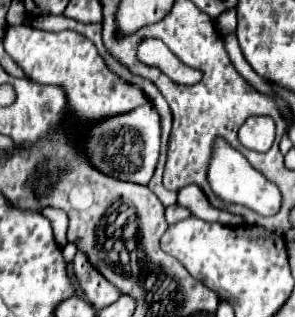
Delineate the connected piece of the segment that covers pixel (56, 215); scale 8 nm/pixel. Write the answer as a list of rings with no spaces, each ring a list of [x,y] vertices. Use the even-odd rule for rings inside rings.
[[[44,209],[42,215],[52,223],[52,229],[54,229],[54,239],[60,247],[66,245],[66,229],[68,229],[68,215],[62,211],[62,209]]]

